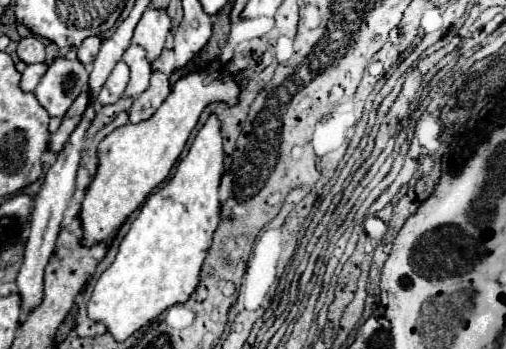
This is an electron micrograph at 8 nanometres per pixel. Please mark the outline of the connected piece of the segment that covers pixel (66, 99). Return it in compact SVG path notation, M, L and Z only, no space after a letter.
M55 59L35 89L37 101L47 109L49 117L63 117L77 95L87 89L89 73L83 63Z

